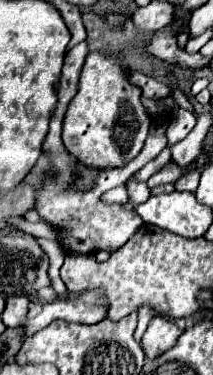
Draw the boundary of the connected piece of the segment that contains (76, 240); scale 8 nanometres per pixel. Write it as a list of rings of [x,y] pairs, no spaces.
[[[81,41],[79,45],[75,45],[67,57],[65,57],[65,65],[63,65],[63,73],[61,73],[61,85],[59,85],[59,103],[57,103],[57,111],[53,113],[51,125],[49,125],[49,133],[47,139],[43,143],[43,151],[53,153],[53,177],[47,177],[43,191],[37,197],[37,213],[47,219],[49,223],[57,225],[61,229],[61,241],[63,245],[69,249],[69,253],[95,253],[99,249],[119,249],[123,243],[127,243],[127,239],[131,239],[137,229],[143,225],[143,219],[139,215],[135,215],[133,211],[127,211],[119,205],[105,205],[99,201],[99,197],[105,193],[105,189],[113,189],[117,185],[123,185],[131,175],[137,172],[141,167],[145,166],[149,161],[153,160],[166,147],[167,138],[165,135],[150,134],[145,141],[143,149],[130,162],[127,167],[115,167],[115,169],[107,169],[97,177],[97,185],[91,191],[79,193],[79,191],[71,191],[69,183],[73,181],[73,169],[69,167],[69,155],[63,147],[61,141],[61,123],[63,123],[63,115],[67,111],[69,101],[77,95],[77,85],[79,85],[79,77],[81,77],[81,69],[85,63],[85,57],[89,53],[87,41]]]

